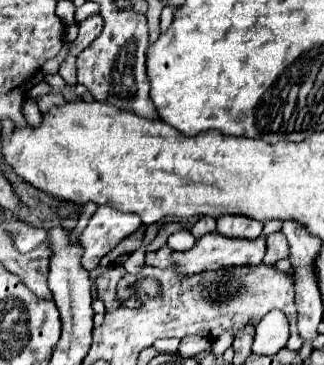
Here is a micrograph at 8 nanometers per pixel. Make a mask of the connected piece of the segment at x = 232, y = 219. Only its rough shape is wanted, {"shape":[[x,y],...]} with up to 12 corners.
{"shape":[[242,215],[216,219],[228,237],[258,237],[262,223]]}

